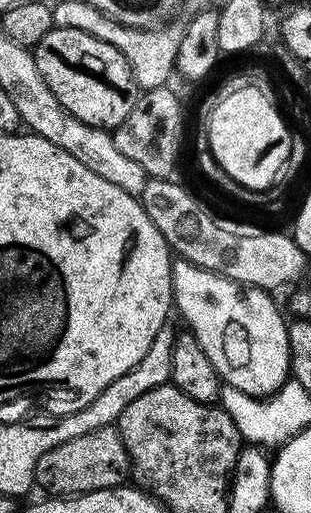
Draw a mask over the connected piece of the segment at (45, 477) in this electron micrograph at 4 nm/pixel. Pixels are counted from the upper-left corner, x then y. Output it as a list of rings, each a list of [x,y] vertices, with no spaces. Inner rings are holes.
[[[107,425],[97,431],[87,432],[56,448],[51,448],[38,459],[34,483],[49,496],[76,496],[94,490],[121,486],[131,470],[131,461],[115,426]]]

